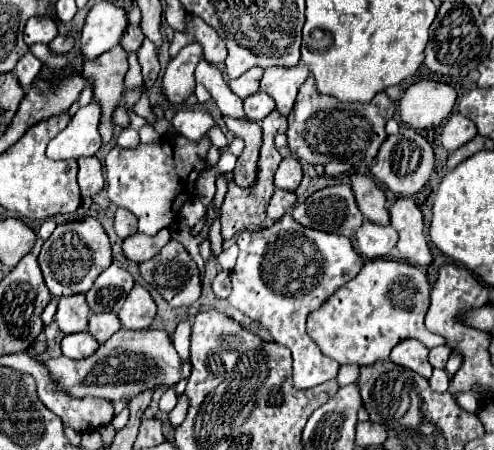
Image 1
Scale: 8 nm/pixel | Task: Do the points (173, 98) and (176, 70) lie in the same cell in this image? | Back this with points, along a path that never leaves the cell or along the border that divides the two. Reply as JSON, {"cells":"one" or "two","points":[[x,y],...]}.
{"cells":"one","points":[[171,84]]}

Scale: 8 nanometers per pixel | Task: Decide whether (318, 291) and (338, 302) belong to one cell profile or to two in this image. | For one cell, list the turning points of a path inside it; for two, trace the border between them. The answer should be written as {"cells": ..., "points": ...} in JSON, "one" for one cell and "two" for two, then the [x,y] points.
{"cells":"two","points":[[307,330],[307,321],[310,314],[320,309],[338,288],[347,284],[352,278],[355,278],[361,270]]}

